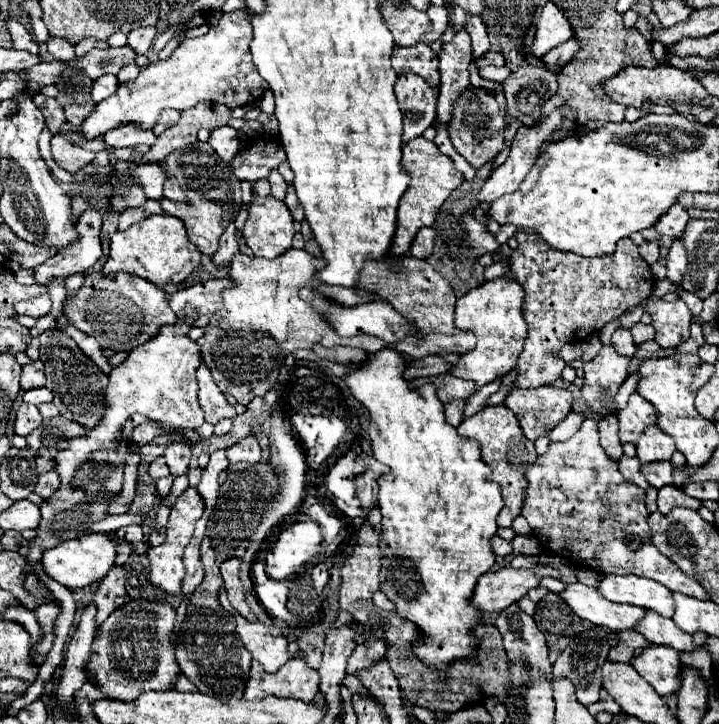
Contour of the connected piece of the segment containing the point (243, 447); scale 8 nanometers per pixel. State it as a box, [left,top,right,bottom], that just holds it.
[227,436,261,464]

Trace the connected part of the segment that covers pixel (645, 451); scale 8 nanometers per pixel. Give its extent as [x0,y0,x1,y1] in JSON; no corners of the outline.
[637,426,675,464]

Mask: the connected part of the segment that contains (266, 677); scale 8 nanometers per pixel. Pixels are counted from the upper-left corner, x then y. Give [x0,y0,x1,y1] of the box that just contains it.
[243,658,319,702]

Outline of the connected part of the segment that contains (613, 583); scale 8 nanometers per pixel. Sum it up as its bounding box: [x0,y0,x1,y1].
[599,574,675,618]

